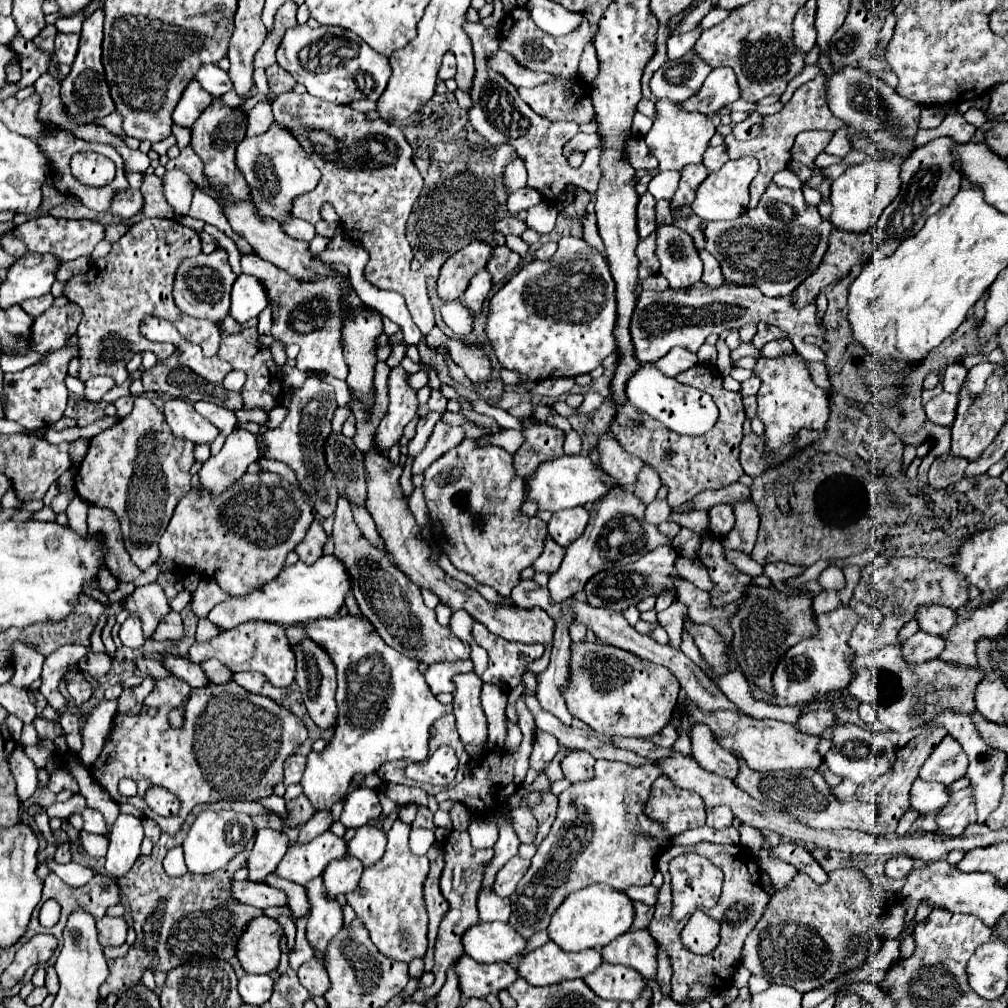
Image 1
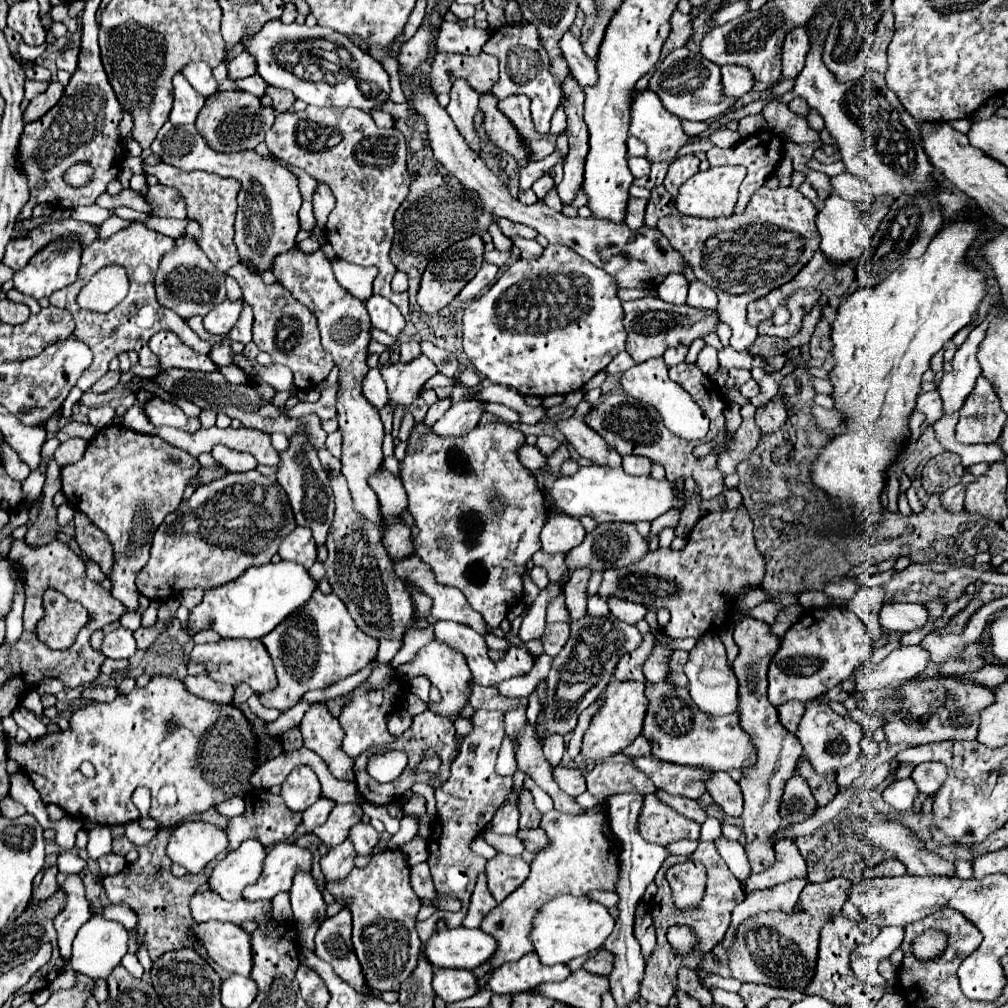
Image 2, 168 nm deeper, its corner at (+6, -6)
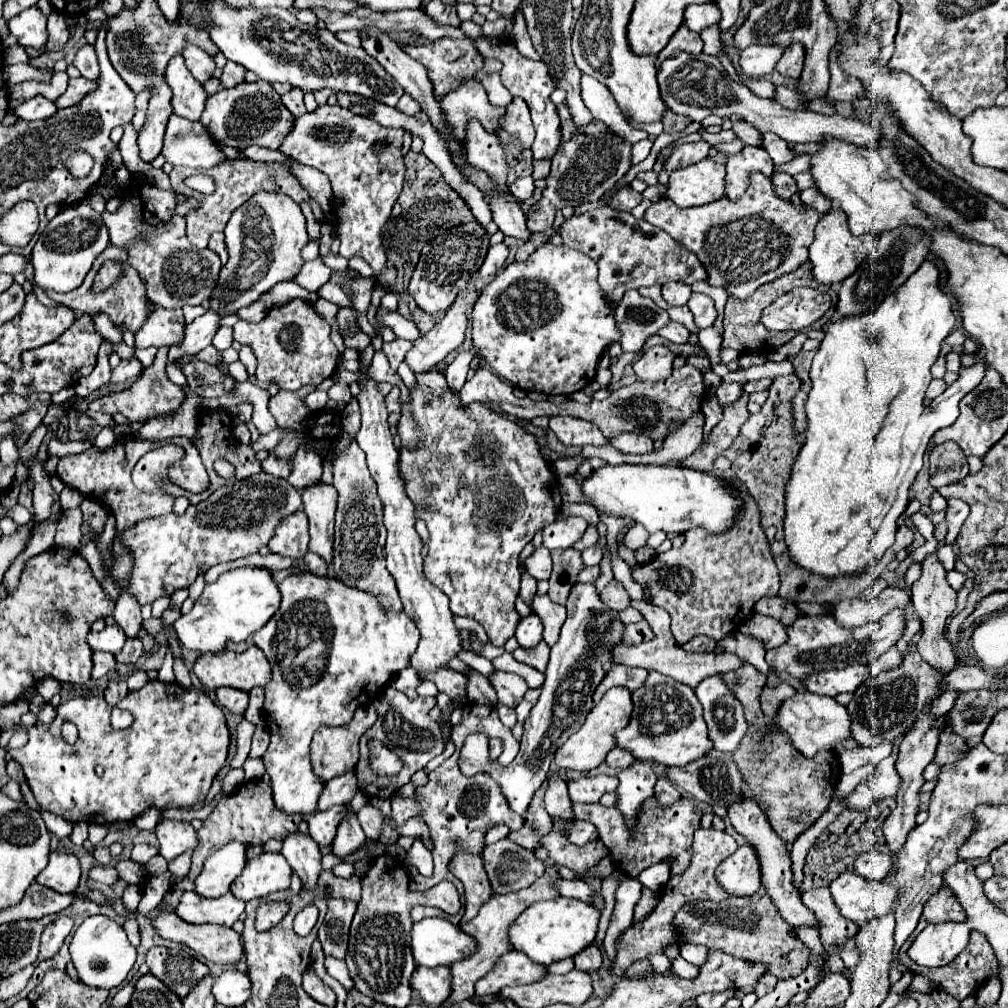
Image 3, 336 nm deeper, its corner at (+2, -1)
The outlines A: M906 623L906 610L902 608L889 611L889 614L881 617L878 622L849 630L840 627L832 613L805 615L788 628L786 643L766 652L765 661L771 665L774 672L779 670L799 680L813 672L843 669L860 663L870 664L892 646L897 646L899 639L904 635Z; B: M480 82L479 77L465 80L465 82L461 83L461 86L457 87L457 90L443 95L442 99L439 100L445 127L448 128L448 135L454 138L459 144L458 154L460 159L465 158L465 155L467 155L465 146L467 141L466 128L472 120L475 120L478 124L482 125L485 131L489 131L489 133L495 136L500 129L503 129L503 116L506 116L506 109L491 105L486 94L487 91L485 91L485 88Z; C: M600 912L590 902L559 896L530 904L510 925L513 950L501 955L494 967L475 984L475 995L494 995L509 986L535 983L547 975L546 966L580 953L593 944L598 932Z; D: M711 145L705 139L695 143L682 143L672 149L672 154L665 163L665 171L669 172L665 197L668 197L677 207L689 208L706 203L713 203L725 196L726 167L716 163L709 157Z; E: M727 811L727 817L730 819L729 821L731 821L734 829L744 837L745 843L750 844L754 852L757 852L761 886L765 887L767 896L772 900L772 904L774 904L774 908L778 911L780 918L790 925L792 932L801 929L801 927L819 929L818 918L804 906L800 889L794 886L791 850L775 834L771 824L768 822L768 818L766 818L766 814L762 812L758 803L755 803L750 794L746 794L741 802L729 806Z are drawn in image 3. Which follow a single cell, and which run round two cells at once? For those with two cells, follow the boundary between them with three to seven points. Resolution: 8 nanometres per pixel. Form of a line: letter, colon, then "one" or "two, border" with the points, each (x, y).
A: one
B: one
C: two, border (513, 950), (520, 950), (535, 962), (545, 966)
D: two, border (708, 157), (690, 164), (678, 166), (669, 172)
E: one

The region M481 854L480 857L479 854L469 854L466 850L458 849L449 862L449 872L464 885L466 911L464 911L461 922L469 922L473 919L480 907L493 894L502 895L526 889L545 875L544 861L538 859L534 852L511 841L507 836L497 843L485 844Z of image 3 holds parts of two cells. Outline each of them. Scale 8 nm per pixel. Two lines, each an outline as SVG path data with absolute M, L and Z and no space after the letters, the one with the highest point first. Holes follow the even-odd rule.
M509 837L485 844L481 851L493 894L506 894L531 887L545 875L544 861Z
M458 849L450 859L449 872L464 885L466 911L464 911L461 922L469 922L493 895L482 858L479 854L469 854L466 850Z

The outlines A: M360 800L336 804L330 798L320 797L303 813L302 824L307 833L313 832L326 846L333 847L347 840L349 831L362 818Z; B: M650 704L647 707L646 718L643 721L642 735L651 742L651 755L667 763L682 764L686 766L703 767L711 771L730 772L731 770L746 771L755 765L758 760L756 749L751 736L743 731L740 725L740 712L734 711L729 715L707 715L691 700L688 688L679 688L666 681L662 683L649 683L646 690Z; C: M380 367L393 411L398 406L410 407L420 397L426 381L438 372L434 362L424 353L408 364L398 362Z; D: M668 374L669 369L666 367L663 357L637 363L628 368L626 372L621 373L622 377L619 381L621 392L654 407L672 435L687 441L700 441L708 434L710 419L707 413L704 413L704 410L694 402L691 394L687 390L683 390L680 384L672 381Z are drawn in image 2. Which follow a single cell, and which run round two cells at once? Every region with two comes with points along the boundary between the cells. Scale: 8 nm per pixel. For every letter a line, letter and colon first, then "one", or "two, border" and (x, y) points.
A: two, border (336, 804), (329, 812), (325, 822), (319, 824), (313, 831)
B: one
C: one
D: one

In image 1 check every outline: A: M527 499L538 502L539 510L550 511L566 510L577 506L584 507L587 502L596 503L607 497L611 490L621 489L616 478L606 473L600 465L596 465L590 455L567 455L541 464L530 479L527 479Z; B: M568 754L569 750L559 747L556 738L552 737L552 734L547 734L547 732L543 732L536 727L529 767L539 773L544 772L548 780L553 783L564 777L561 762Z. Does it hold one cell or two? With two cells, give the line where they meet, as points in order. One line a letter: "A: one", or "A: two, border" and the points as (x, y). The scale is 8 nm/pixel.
A: one
B: two, border (559, 747), (551, 759), (544, 771)

